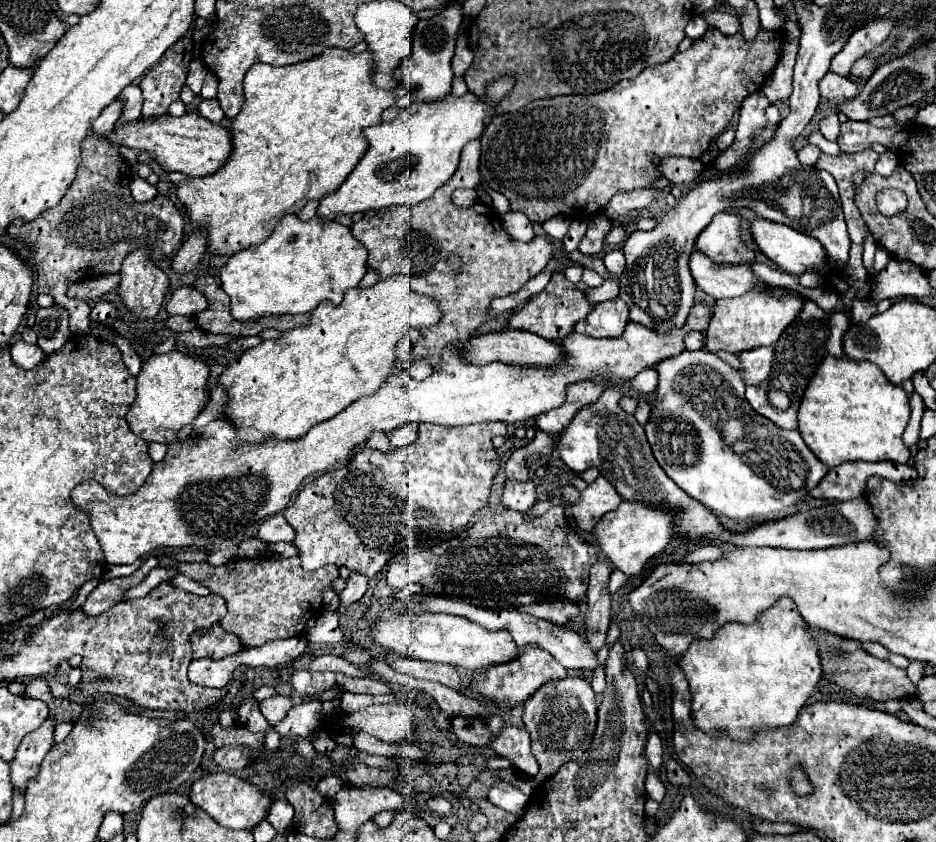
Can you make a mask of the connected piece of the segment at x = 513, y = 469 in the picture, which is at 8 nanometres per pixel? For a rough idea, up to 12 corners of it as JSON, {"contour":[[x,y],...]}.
{"contour":[[515,450],[505,464],[507,478],[527,480],[525,456]]}

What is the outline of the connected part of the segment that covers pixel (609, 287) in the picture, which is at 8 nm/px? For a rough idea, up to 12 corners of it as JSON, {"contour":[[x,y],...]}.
{"contour":[[617,278],[605,280],[585,294],[595,304],[619,296]]}

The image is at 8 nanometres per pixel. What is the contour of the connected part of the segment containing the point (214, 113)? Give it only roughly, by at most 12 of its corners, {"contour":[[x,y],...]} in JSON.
{"contour":[[201,100],[197,112],[211,120],[221,122],[223,110],[219,102]]}

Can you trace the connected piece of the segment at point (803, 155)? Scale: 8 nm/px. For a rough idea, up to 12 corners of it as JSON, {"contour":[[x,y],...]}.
{"contour":[[811,144],[797,152],[799,162],[813,166],[821,150]]}

